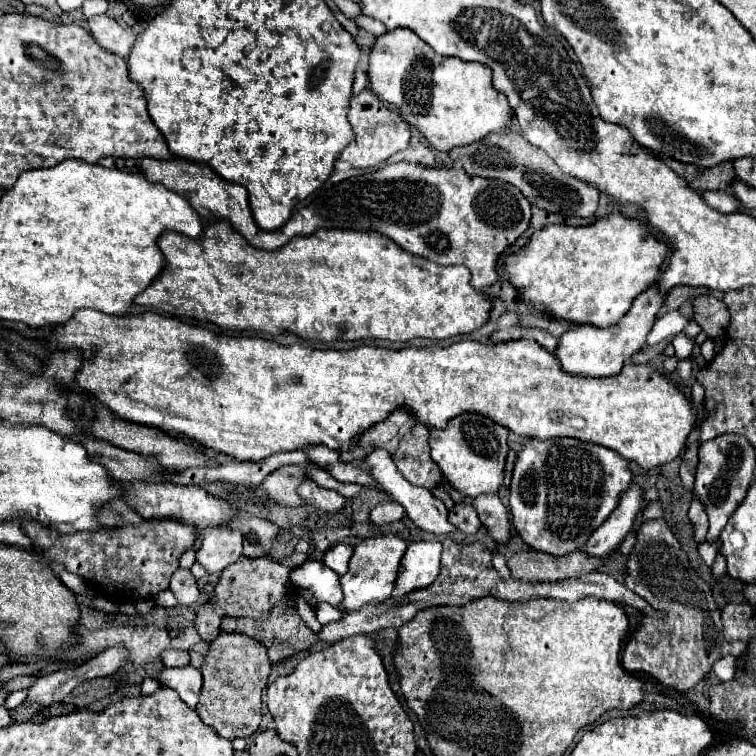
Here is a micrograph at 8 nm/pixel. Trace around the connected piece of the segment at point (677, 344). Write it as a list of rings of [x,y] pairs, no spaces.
[[[680,332],[680,334],[674,336],[672,344],[674,344],[674,348],[676,348],[676,358],[678,358],[678,360],[684,360],[684,358],[690,356],[692,346],[694,346],[694,340],[688,338],[684,332]]]

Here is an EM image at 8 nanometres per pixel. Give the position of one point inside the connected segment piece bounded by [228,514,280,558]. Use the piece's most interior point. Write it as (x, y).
(264, 532)

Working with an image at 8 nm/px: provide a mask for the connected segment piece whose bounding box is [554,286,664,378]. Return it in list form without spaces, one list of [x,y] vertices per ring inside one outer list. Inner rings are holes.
[[[652,286],[644,294],[640,294],[628,314],[614,326],[608,328],[598,328],[598,326],[574,326],[566,330],[556,346],[556,360],[562,370],[574,376],[590,376],[590,378],[606,378],[606,376],[616,376],[624,362],[640,352],[646,346],[646,336],[656,320],[656,314],[660,306],[664,304],[664,294],[658,292],[658,286]]]

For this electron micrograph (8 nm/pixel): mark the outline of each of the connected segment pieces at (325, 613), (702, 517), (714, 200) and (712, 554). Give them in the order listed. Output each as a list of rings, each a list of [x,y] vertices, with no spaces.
[[[318,604],[316,618],[318,618],[318,622],[320,622],[322,626],[326,626],[328,622],[336,622],[336,620],[340,620],[342,616],[344,616],[344,614],[342,614],[340,610],[336,610],[336,608],[328,606],[328,604]]]
[[[694,498],[692,506],[690,506],[690,520],[694,524],[694,534],[692,538],[696,542],[704,542],[706,540],[706,532],[708,532],[708,516],[704,512],[704,506]]]
[[[704,192],[702,196],[704,196],[704,200],[706,200],[714,210],[724,212],[724,214],[736,212],[738,206],[740,206],[740,202],[738,202],[732,194],[728,194],[728,192]]]
[[[708,542],[698,544],[698,552],[700,552],[700,556],[702,556],[702,560],[706,562],[708,568],[714,564],[714,558],[716,558],[716,554],[718,554],[716,546],[714,546],[714,544],[708,544]]]

